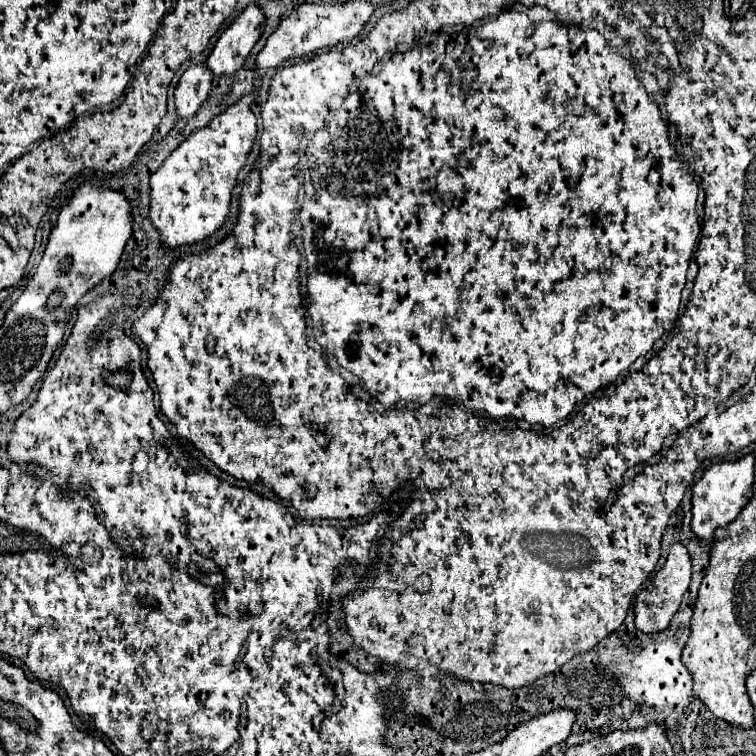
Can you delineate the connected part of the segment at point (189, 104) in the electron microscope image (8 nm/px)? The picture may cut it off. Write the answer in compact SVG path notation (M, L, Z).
M204 64L190 66L180 78L174 98L176 98L176 114L180 118L192 118L198 108L206 102L206 96L212 86L212 74Z

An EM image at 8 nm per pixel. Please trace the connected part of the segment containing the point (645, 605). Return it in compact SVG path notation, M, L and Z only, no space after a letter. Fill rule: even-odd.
M674 544L670 548L670 554L666 558L666 564L656 572L656 576L640 590L640 594L636 596L636 604L634 604L634 624L640 632L654 636L658 632L662 632L664 628L670 626L672 616L678 612L682 596L690 584L690 556L688 550L682 544Z

